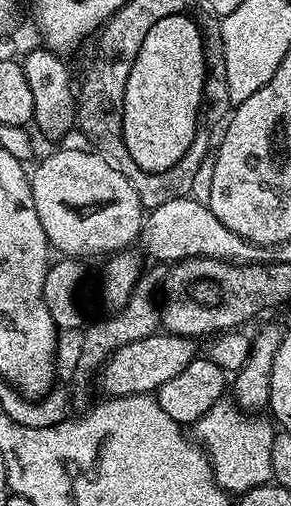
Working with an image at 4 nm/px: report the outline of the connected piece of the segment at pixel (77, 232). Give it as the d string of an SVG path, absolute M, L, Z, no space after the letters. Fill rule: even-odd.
M69 147L66 151L51 152L34 171L32 168L29 180L31 193L35 197L35 213L39 213L39 225L43 225L43 233L47 233L50 248L57 250L58 247L62 256L116 253L136 244L143 226L143 208L131 182L96 151L84 150Z

